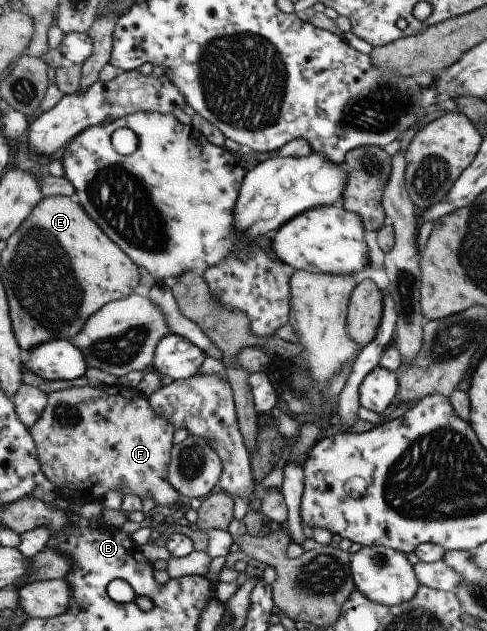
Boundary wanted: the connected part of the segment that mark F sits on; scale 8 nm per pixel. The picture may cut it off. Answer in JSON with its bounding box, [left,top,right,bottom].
[29,384,179,505]

